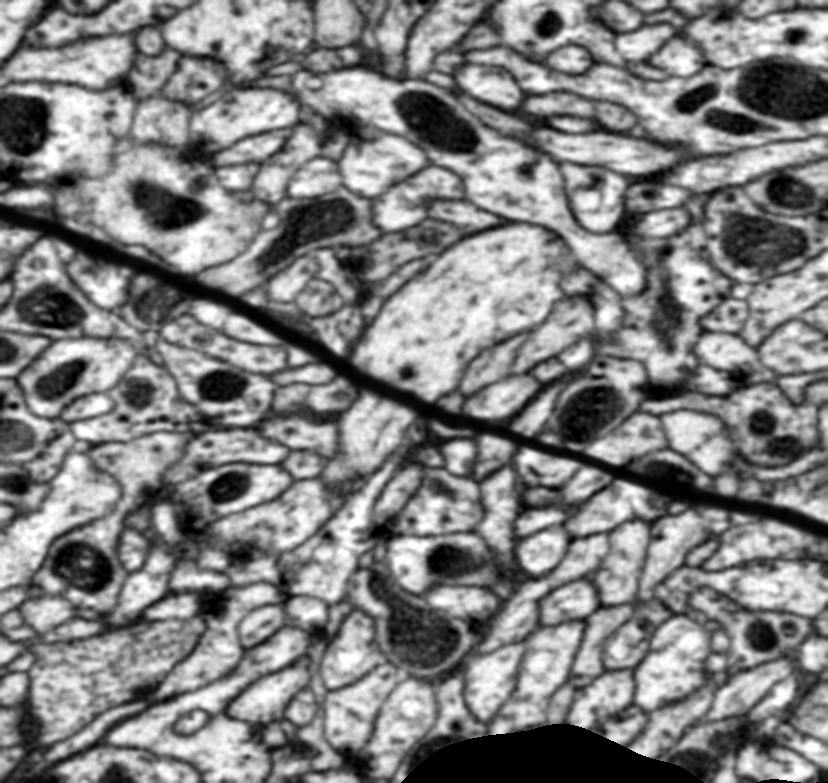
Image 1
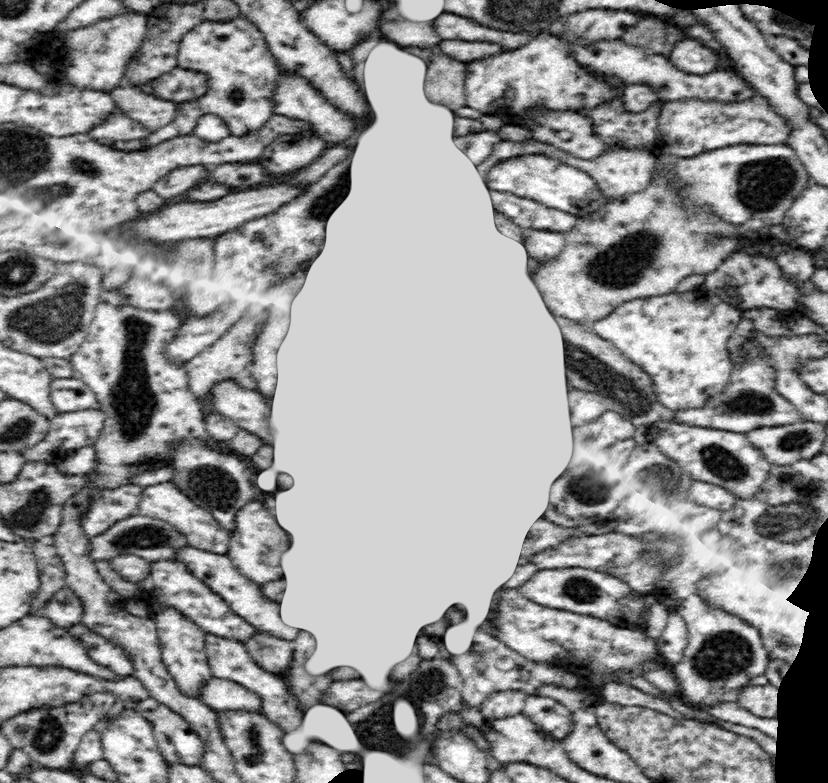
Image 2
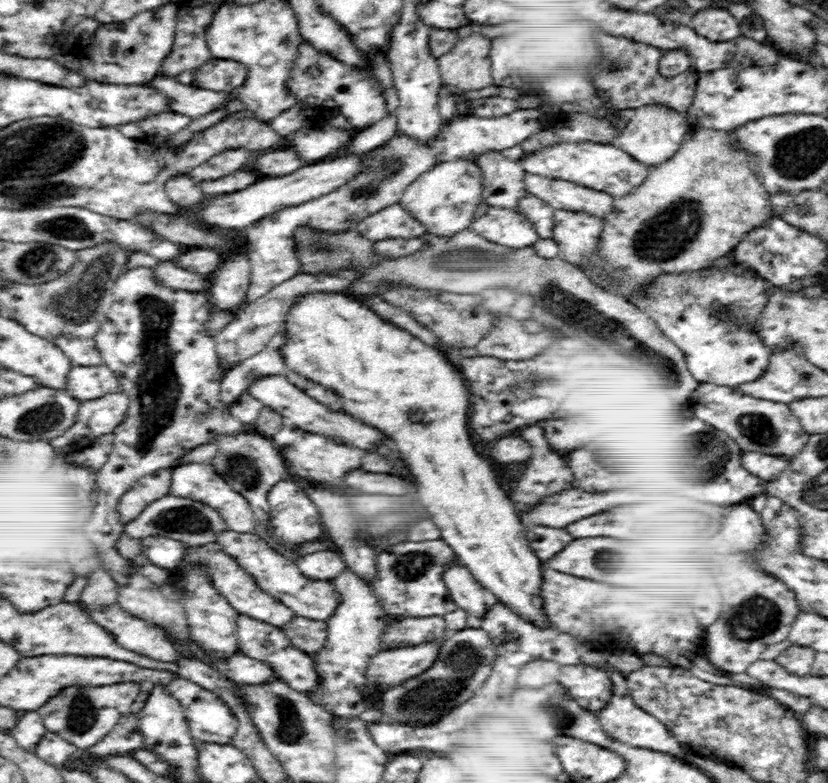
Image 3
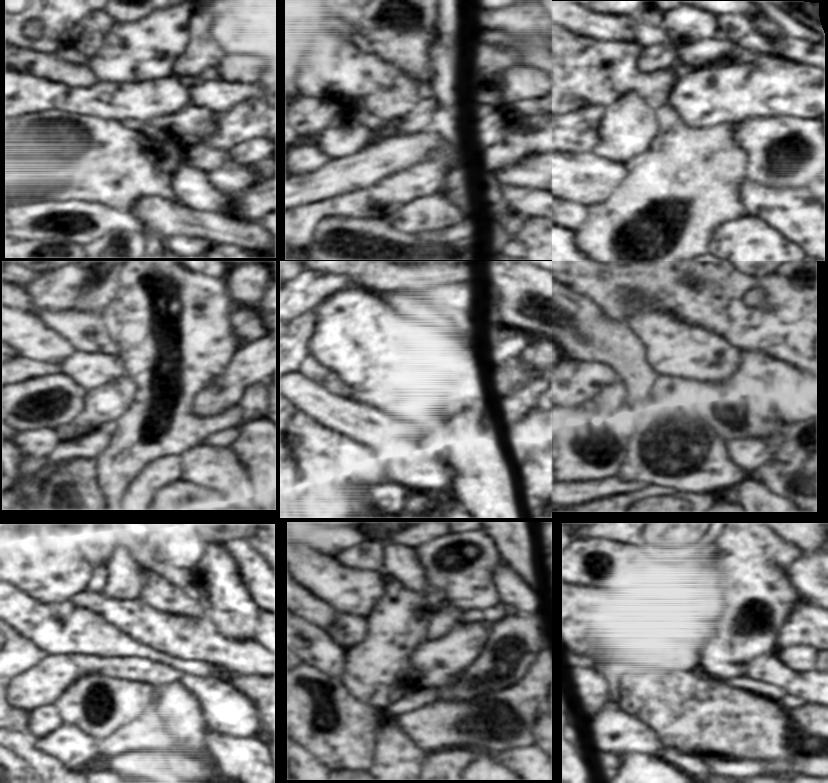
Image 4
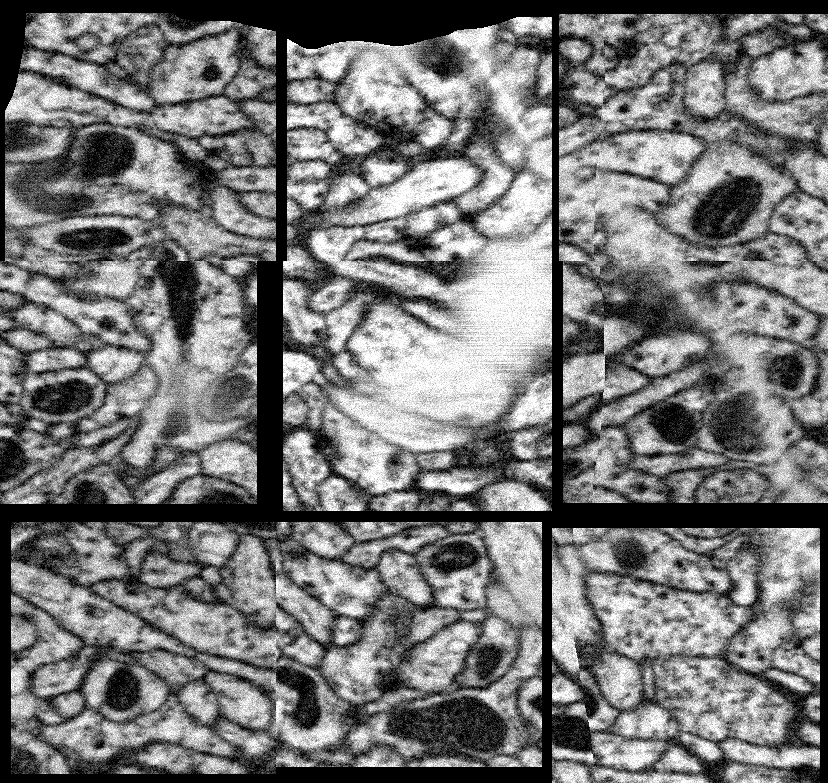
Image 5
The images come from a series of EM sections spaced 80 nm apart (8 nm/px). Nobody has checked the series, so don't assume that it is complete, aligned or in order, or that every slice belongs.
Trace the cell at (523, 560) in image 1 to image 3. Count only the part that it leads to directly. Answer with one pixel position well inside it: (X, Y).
(308, 635)

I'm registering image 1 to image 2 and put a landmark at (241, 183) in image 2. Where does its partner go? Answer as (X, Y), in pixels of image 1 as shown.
(542, 113)

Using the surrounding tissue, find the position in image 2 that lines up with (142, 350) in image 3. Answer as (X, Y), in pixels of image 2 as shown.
(120, 365)

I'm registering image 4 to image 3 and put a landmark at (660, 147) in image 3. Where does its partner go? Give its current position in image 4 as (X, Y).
(632, 152)

